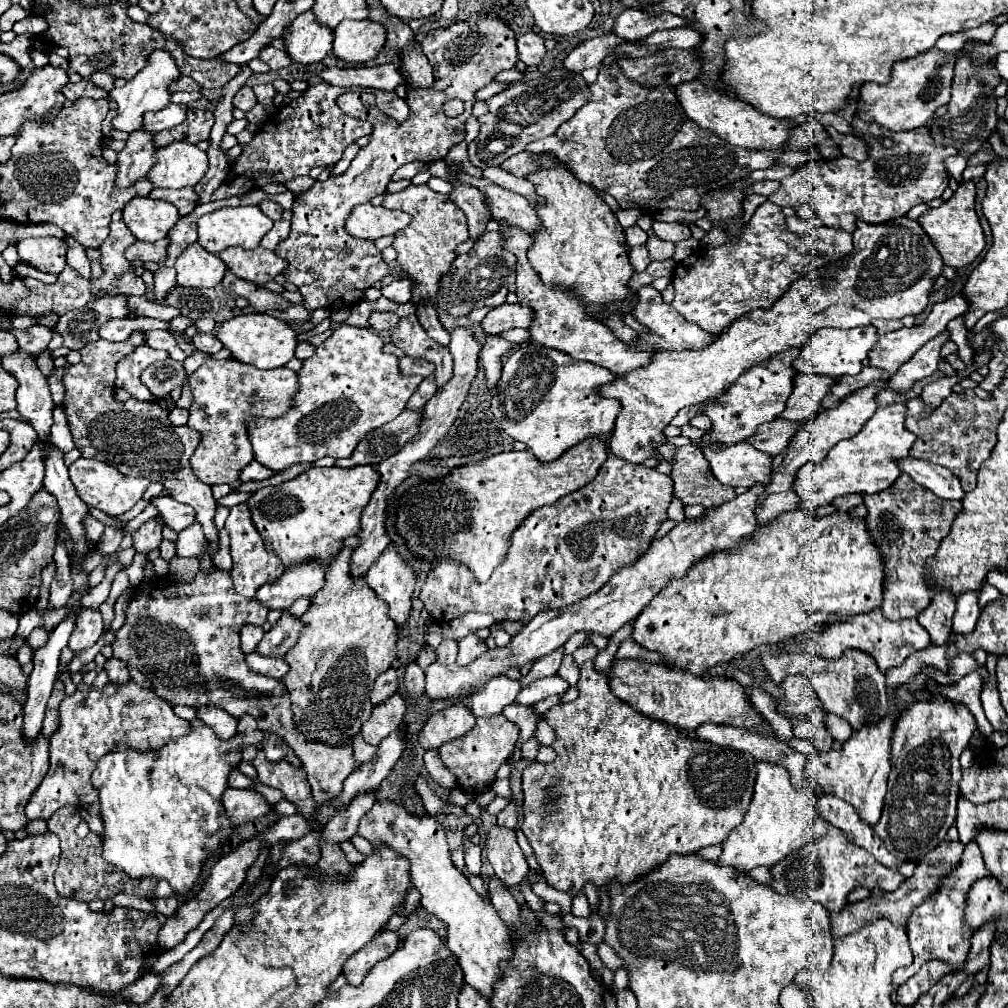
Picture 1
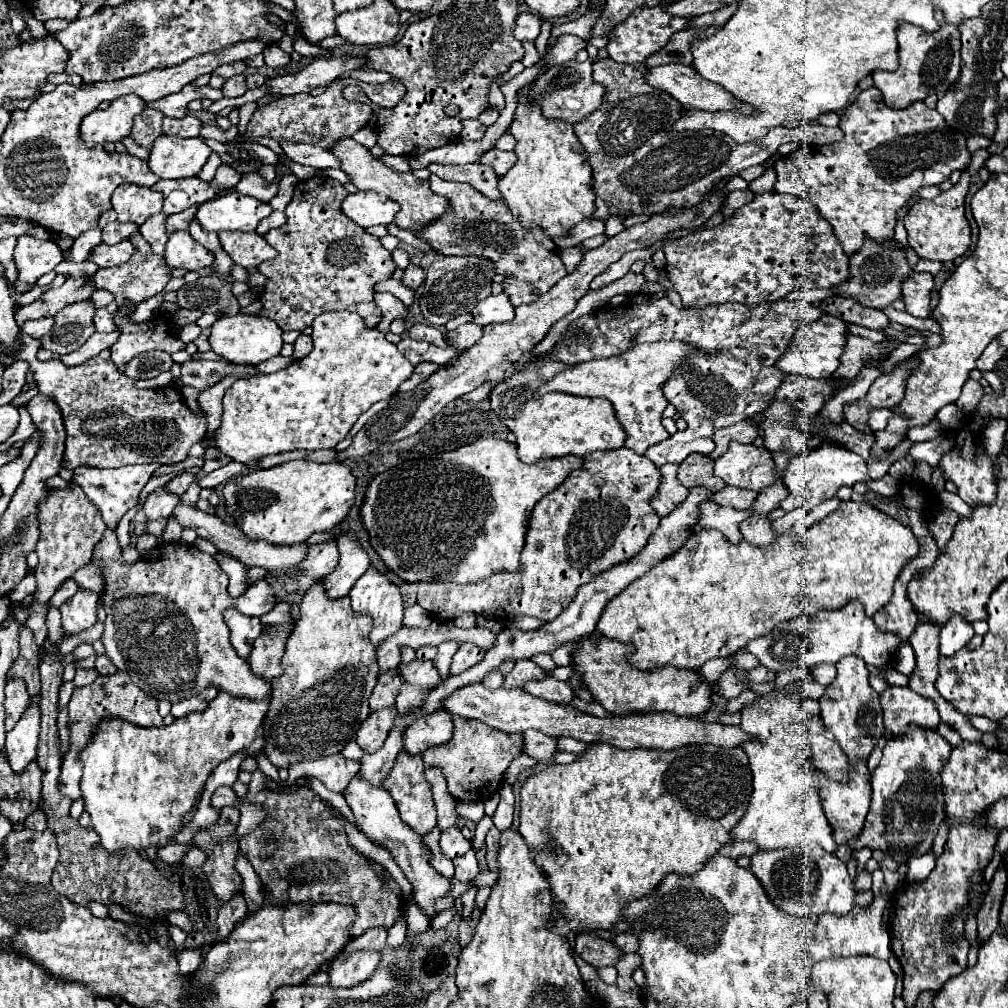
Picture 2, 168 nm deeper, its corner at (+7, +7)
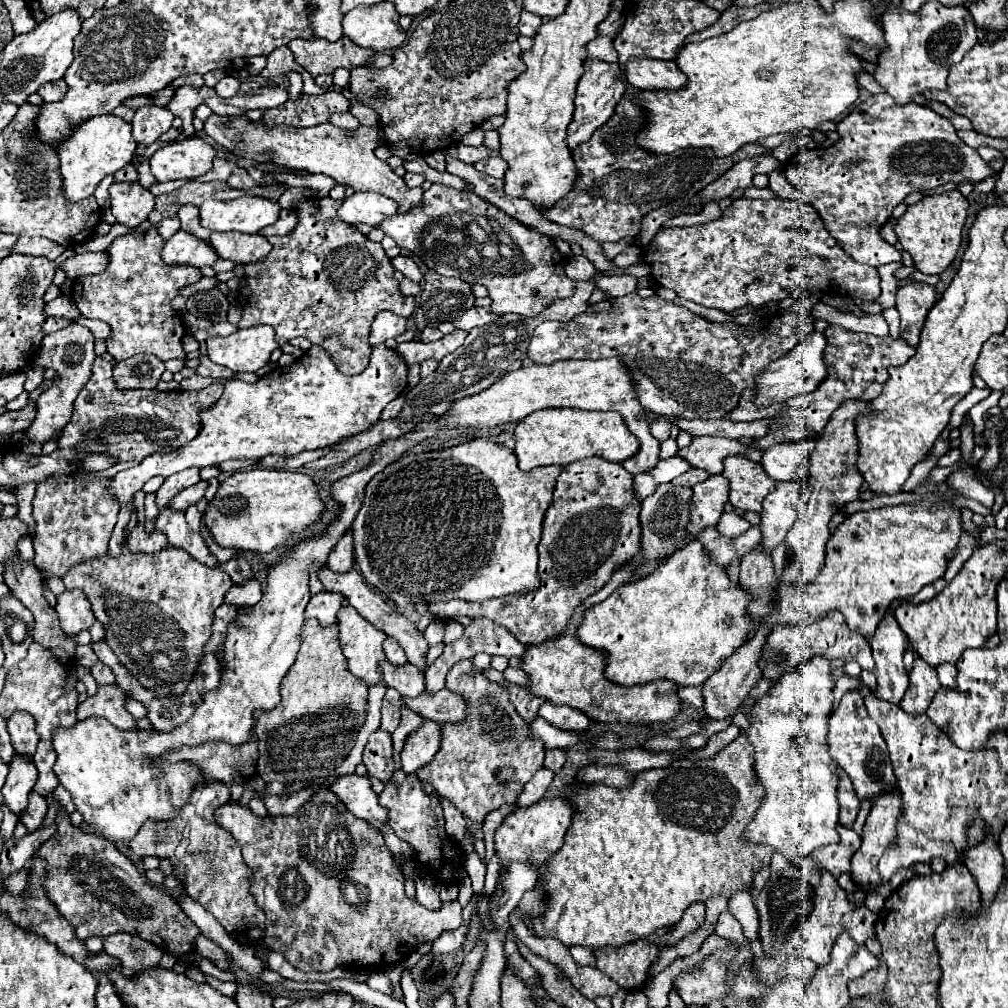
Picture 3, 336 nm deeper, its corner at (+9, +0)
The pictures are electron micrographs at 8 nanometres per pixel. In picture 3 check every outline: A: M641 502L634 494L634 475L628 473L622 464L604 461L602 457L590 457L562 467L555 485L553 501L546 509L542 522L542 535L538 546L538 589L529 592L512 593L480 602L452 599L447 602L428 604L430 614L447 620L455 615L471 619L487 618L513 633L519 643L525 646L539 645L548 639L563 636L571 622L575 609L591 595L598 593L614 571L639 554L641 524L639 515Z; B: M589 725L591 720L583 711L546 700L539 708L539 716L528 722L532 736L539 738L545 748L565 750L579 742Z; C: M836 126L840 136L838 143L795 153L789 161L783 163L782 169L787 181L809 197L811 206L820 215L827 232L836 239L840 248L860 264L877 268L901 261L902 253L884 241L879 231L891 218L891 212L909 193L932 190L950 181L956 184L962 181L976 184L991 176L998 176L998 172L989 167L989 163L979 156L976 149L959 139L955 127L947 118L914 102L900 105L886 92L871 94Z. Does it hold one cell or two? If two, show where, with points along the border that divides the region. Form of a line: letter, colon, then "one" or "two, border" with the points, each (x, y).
A: one
B: two, border (539, 716), (558, 728), (581, 733)
C: one

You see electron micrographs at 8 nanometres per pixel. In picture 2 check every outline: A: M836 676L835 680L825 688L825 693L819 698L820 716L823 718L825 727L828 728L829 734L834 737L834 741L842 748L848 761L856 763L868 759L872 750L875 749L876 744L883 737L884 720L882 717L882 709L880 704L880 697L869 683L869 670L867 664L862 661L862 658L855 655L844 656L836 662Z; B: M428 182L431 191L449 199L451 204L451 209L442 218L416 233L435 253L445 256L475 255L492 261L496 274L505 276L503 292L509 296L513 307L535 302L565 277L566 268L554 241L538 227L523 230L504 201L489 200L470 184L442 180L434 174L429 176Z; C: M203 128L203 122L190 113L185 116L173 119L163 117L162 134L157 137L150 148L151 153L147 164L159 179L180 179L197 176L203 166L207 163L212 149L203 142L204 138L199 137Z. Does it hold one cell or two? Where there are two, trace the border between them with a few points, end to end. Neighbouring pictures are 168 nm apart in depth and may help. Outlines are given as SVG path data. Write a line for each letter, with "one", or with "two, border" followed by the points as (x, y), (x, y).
A: one
B: one
C: two, border (162, 133), (179, 135), (181, 137), (198, 136)

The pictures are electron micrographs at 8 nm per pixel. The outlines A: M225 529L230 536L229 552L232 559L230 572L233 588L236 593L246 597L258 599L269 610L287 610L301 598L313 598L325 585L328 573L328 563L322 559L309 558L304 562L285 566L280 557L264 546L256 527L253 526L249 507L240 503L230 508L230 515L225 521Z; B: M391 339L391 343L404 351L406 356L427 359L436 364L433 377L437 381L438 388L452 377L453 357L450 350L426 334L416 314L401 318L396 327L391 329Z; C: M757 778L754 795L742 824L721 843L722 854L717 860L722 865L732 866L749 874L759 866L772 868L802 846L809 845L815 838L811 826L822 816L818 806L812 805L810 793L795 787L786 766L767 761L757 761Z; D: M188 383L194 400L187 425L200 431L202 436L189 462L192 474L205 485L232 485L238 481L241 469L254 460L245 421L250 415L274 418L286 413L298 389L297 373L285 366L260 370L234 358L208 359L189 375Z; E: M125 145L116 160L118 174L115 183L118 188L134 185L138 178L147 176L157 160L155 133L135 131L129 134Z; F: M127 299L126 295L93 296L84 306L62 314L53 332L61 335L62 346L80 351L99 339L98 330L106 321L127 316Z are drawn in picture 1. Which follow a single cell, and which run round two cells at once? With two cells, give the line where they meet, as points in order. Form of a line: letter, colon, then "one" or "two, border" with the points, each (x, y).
A: two, border (285, 566), (275, 580), (268, 580), (255, 593), (255, 597)
B: one
C: one
D: one
E: one
F: one

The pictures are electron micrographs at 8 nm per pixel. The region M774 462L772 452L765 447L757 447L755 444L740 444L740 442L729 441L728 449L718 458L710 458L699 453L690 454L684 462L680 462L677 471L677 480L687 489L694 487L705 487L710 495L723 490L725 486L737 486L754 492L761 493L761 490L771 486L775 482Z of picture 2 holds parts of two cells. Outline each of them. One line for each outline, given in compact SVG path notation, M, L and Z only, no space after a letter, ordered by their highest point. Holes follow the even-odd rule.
M729 441L728 449L722 456L713 459L713 474L722 478L728 486L746 488L761 493L761 490L771 486L775 482L774 462L772 452L765 447L757 447L755 444L740 444L740 442Z
M699 453L690 454L684 462L680 462L677 480L687 489L705 487L710 495L728 486L722 478L713 474L713 459Z

